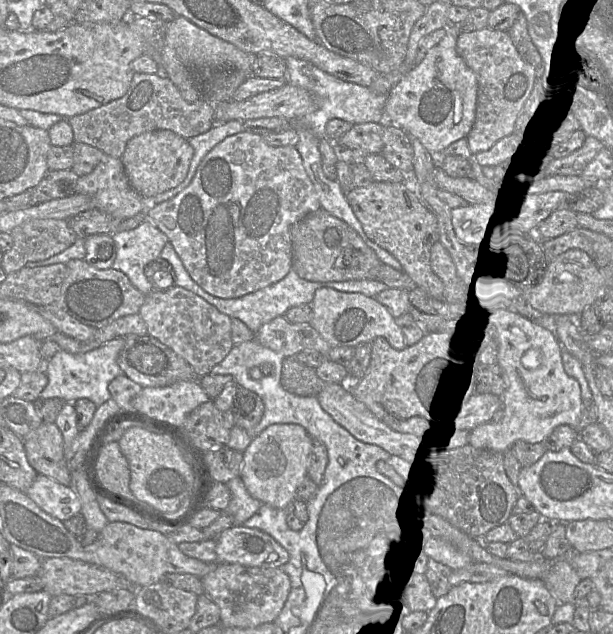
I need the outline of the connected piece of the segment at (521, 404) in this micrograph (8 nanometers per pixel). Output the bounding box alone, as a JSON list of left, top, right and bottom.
[465,306,582,453]

